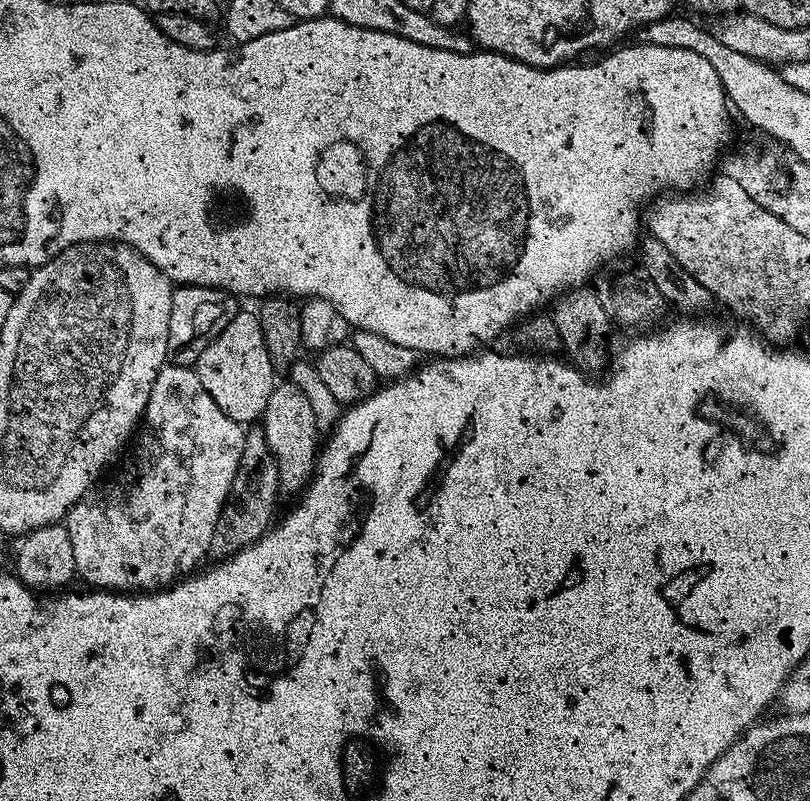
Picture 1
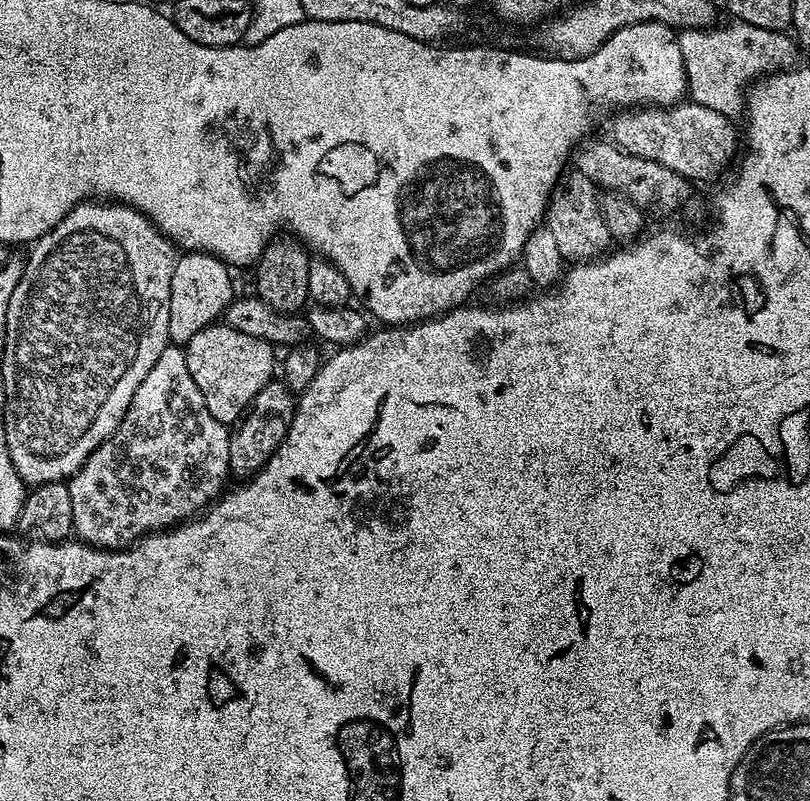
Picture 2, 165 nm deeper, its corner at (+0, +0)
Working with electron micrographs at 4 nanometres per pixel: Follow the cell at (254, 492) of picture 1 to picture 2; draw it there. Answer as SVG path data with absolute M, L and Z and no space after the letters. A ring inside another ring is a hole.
M273 378L258 394L254 394L251 402L244 407L244 413L231 425L228 437L230 438L230 462L228 471L233 477L247 478L255 476L262 465L276 453L282 438L286 438L288 427L296 413L294 394L284 385L283 379Z

